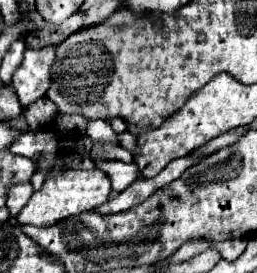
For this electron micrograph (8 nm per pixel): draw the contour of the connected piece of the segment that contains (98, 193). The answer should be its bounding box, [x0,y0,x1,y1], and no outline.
[17,168,111,226]

